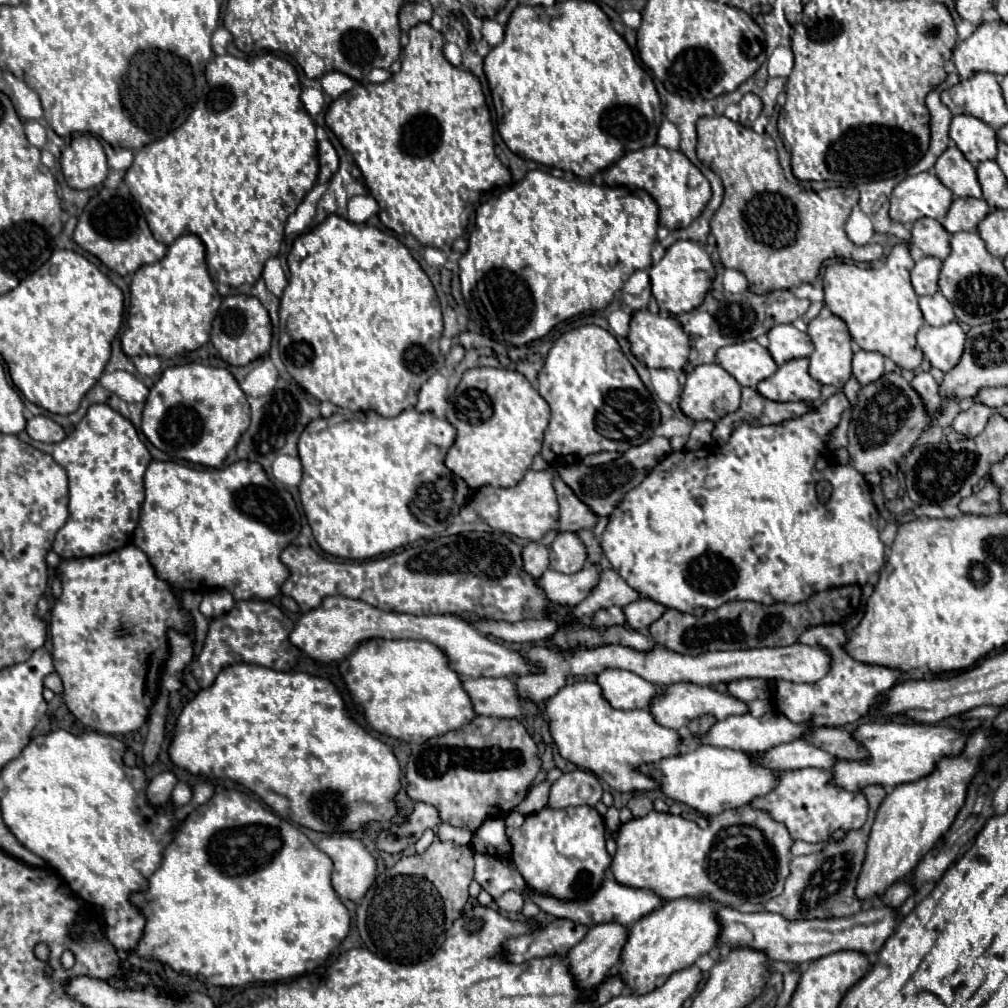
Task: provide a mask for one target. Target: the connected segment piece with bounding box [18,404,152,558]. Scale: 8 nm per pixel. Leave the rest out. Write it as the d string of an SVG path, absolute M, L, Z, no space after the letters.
M94 404L74 432L58 444L36 442L26 432L20 432L18 438L50 454L68 472L70 514L66 524L58 530L52 548L60 558L108 554L130 542L144 502L144 472L152 456L128 418L108 404Z

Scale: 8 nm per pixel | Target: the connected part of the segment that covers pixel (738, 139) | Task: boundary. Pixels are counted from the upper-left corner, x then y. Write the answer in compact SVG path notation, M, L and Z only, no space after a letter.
M712 116L712 118L700 118L698 120L698 160L704 164L704 166L710 166L716 174L720 172L720 178L724 182L724 202L722 206L716 210L716 214L712 216L710 220L710 228L712 228L712 234L716 236L716 246L718 246L718 254L720 254L720 260L726 268L734 268L734 270L740 270L746 278L748 278L748 284L750 284L750 290L756 292L756 294L768 294L772 290L782 290L782 288L796 288L800 284L810 284L816 280L818 272L820 272L820 266L824 260L828 258L834 258L834 256L840 256L840 258L852 258L854 262L870 262L870 260L878 260L882 256L882 246L880 244L866 244L866 246L856 246L852 244L845 232L845 223L848 219L852 208L858 204L858 190L856 188L838 188L836 192L828 192L828 200L822 200L816 192L808 194L806 190L802 190L800 186L794 186L790 182L786 182L784 174L782 174L782 168L778 164L778 152L776 152L776 146L774 146L774 140L771 136L764 133L758 134L739 123L728 120L726 116Z

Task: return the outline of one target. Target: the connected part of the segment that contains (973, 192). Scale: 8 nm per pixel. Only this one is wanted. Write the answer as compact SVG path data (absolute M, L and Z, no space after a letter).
M954 144L938 158L934 174L944 186L948 186L954 192L954 196L982 198L982 188L976 178L976 168L964 158L964 154Z

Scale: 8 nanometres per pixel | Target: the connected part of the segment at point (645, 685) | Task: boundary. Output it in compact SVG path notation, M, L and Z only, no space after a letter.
M604 670L598 674L598 686L618 710L650 708L652 700L664 692L664 686L648 682L630 670Z

